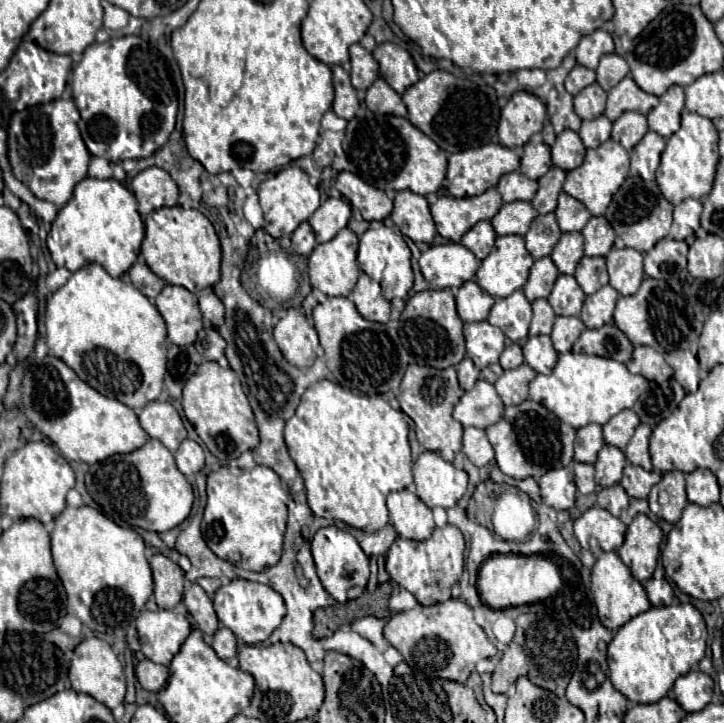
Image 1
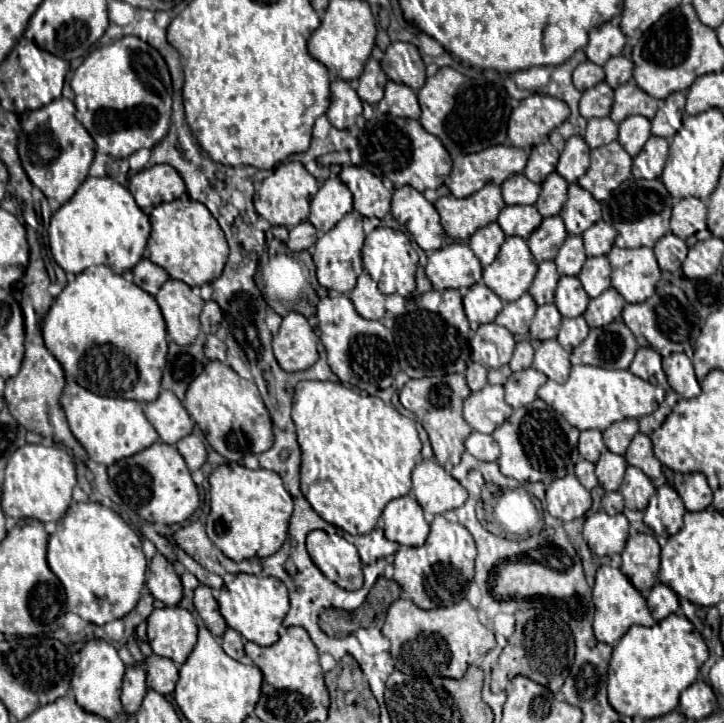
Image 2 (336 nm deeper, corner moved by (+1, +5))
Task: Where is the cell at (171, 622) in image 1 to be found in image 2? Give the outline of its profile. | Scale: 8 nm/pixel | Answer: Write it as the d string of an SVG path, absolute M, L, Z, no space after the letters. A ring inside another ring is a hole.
M181 606L153 610L147 618L147 638L157 656L171 658L181 666L197 642L195 618Z

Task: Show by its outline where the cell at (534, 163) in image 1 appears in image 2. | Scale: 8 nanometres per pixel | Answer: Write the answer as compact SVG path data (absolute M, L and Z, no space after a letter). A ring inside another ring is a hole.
M549 140L541 142L541 144L537 144L537 146L531 148L531 154L529 154L529 160L527 160L527 166L525 166L523 174L531 182L541 184L551 172L555 172L557 158L559 158L557 148Z

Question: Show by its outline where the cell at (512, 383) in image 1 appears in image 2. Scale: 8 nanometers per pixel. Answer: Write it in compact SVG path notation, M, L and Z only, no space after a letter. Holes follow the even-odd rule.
M527 368L527 370L519 370L513 372L509 376L509 380L505 382L505 400L509 406L517 408L517 406L527 406L529 402L533 402L537 398L537 390L547 382L545 374Z

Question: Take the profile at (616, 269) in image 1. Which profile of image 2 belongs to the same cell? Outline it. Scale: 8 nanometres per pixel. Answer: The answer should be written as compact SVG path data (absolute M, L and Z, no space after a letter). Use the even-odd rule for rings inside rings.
M613 246L611 252L607 254L611 262L611 284L613 288L627 300L627 302L643 302L653 294L661 272L655 260L655 254L651 248L617 248Z

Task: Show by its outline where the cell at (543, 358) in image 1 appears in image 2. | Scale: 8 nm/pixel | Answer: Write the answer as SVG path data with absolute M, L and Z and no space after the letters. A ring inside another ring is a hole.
M543 340L539 348L535 348L533 368L555 382L565 382L571 370L569 352L565 352L557 340Z

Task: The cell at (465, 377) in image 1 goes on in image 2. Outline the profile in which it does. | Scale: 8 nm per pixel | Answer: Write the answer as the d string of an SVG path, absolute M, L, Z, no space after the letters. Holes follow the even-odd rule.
M469 362L465 376L471 390L481 390L487 384L487 368L477 362Z

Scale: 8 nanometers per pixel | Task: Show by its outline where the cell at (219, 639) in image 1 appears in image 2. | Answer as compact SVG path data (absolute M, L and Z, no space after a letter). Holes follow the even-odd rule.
M227 628L225 634L221 636L221 648L225 650L225 654L229 654L235 660L245 660L245 650L243 650L243 638L237 630Z

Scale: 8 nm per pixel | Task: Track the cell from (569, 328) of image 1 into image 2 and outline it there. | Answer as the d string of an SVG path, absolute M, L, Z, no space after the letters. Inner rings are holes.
M583 316L563 318L563 326L561 326L557 340L567 352L571 352L575 346L579 346L587 338L587 334L589 334L589 326Z

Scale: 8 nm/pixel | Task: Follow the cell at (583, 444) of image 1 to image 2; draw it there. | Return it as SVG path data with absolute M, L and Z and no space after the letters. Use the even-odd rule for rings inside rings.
M585 430L585 432L581 432L579 454L585 460L597 462L597 458L601 456L603 450L605 450L605 444L603 444L603 438L601 438L601 432L599 430Z

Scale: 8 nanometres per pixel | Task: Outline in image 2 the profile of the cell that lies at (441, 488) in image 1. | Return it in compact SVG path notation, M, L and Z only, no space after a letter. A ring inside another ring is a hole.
M423 460L413 470L413 494L427 514L445 514L465 504L467 490L435 460Z

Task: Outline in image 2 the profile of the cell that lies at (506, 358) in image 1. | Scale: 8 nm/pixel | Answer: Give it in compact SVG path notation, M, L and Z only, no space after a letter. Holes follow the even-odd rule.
M527 340L517 342L515 352L513 352L513 358L511 358L511 362L509 362L511 370L513 370L513 372L525 370L525 368L531 366L531 362L533 362L533 346L531 346Z

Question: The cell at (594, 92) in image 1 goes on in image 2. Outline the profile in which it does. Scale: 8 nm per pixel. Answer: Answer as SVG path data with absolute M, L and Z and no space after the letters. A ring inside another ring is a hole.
M599 82L583 92L583 98L579 102L579 112L585 120L597 116L609 116L611 104L613 104L613 90L605 82Z

